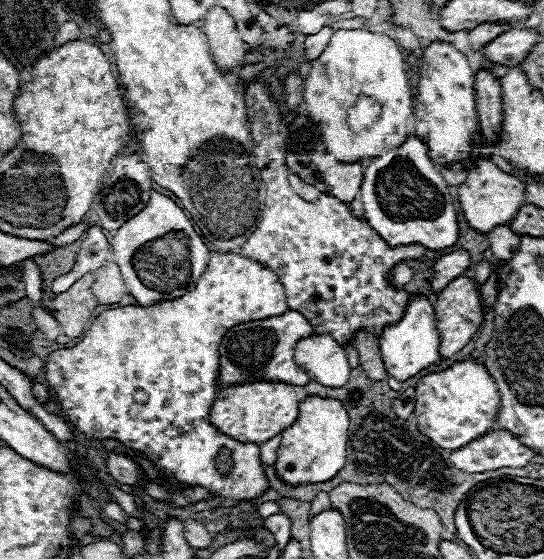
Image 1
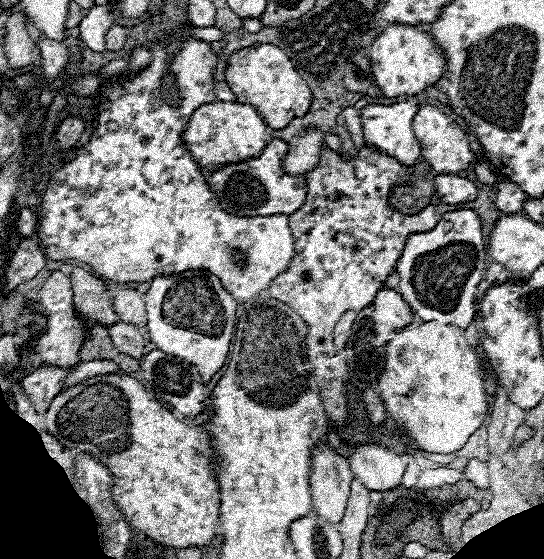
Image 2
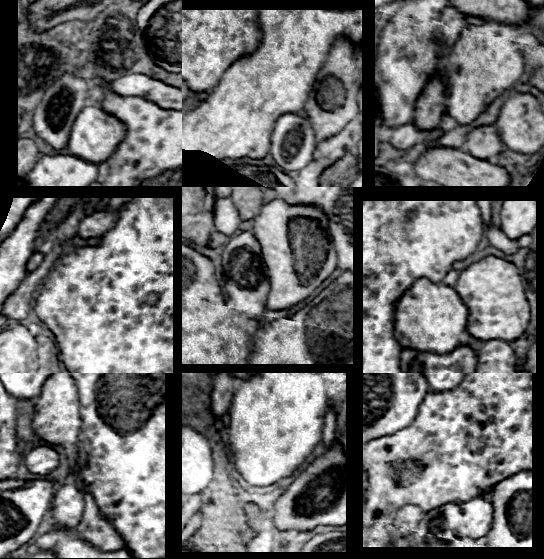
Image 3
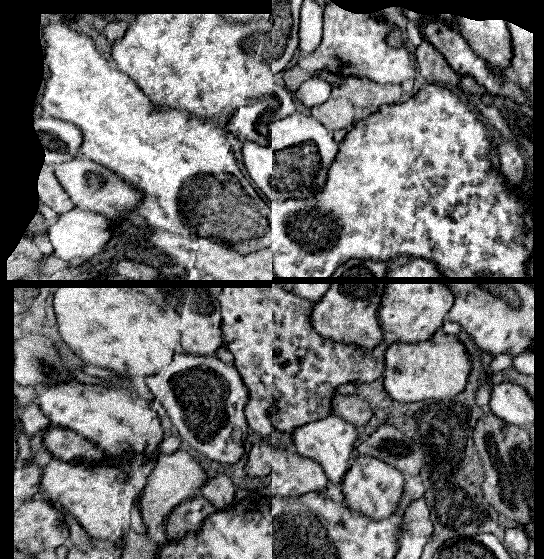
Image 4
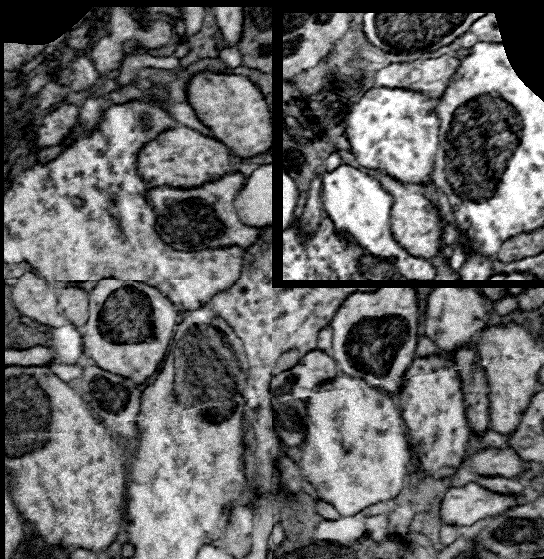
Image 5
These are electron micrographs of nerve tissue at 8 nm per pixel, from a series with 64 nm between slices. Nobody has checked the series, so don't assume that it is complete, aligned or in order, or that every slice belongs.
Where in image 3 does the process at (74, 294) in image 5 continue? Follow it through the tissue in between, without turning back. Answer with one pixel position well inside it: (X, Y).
(247, 195)

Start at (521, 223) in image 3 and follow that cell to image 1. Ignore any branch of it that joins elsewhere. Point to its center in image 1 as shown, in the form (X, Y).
(329, 555)

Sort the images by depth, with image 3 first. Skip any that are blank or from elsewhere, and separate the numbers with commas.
3, 4, 2, 1, 5

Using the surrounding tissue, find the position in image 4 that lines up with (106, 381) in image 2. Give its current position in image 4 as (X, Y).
(290, 53)

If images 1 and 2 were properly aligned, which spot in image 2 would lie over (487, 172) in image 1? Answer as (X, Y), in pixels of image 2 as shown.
(524, 265)

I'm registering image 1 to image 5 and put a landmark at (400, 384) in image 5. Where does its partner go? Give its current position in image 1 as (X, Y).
(418, 146)

